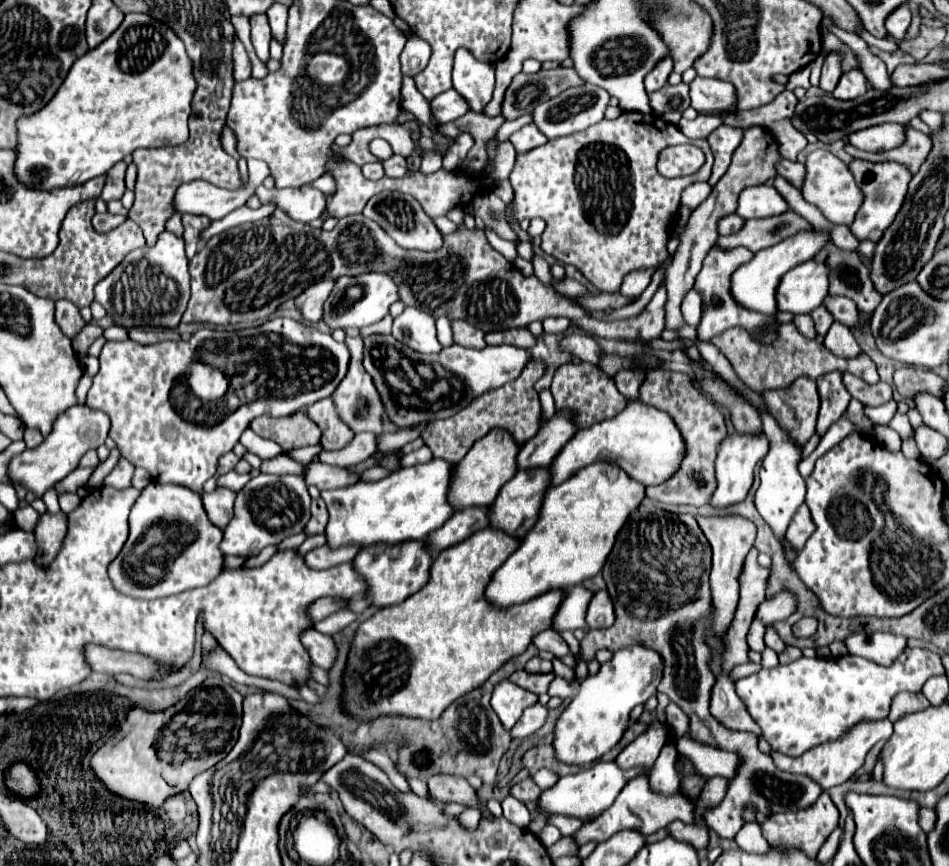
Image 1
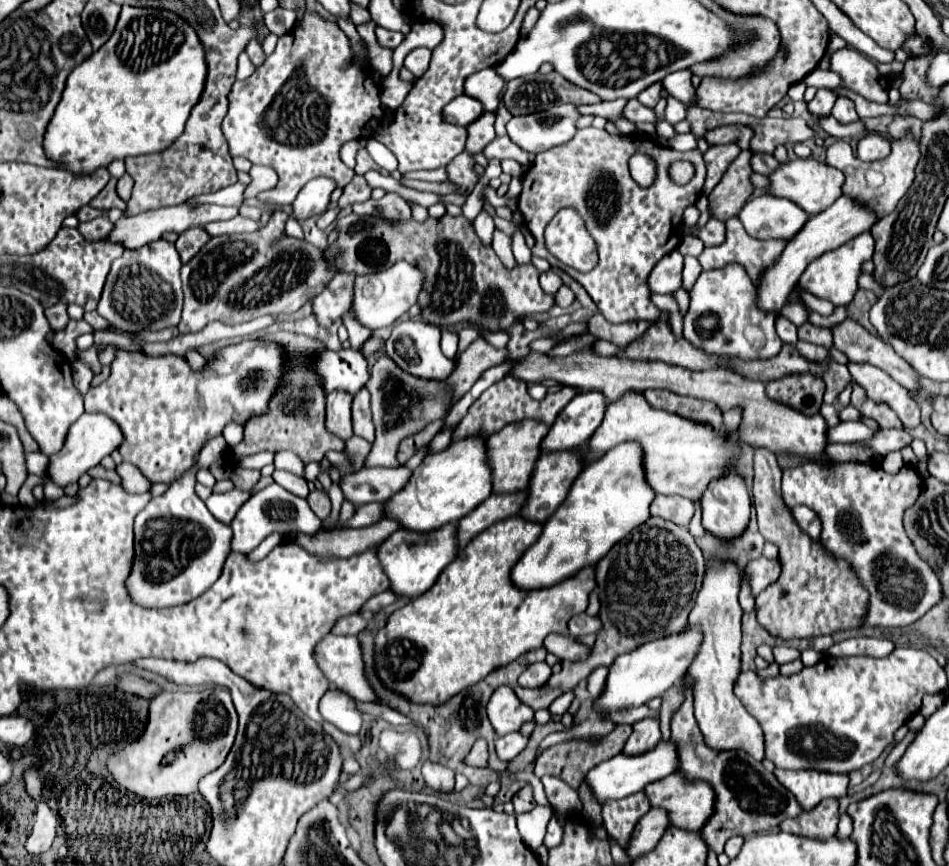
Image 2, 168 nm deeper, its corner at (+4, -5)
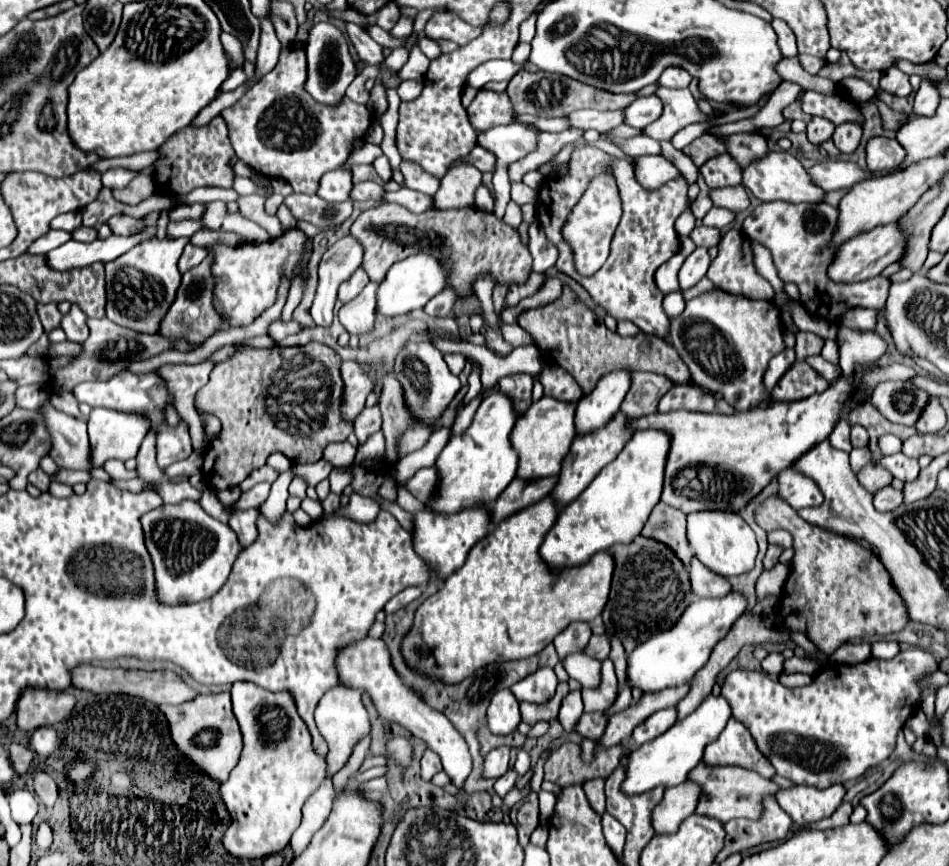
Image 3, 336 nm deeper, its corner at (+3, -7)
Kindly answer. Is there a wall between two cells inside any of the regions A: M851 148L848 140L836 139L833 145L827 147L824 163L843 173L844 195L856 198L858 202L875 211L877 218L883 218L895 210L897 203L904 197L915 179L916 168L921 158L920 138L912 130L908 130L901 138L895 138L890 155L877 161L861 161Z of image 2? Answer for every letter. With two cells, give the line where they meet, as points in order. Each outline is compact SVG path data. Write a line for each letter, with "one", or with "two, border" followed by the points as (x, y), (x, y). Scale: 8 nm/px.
A: one

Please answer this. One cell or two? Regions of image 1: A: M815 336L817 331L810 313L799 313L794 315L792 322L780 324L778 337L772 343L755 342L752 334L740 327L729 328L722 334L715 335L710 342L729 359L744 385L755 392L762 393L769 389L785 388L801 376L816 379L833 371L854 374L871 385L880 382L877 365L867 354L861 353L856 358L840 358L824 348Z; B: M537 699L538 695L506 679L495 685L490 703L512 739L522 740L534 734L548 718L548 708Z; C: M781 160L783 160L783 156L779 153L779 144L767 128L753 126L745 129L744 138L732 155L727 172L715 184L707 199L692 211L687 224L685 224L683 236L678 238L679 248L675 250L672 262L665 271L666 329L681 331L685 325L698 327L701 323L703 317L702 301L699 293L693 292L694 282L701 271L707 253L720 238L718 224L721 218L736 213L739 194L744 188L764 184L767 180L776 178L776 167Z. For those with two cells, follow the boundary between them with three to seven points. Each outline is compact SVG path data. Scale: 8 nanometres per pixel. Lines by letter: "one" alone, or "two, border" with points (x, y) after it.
A: two, border (792, 321), (804, 335), (814, 339)
B: two, border (537, 702), (531, 704), (520, 715), (510, 730)
C: two, border (692, 292), (690, 291), (685, 296), (680, 305), (680, 311), (686, 324)

